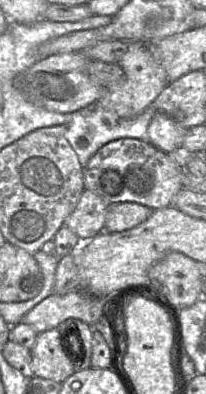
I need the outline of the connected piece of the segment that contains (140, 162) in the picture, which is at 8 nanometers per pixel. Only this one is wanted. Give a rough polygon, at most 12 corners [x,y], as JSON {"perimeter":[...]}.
{"perimeter":[[121,138],[83,168],[107,204],[173,206],[183,172],[149,142]]}

